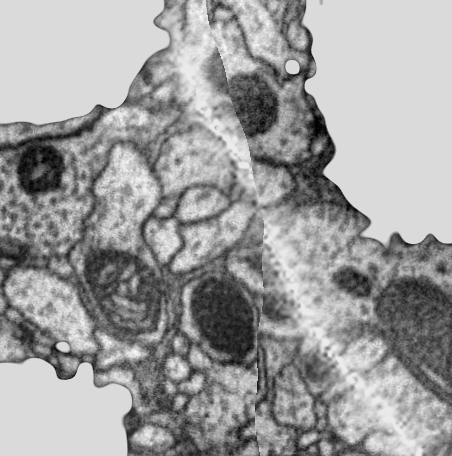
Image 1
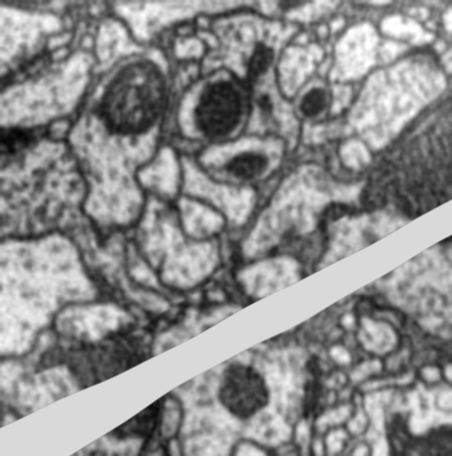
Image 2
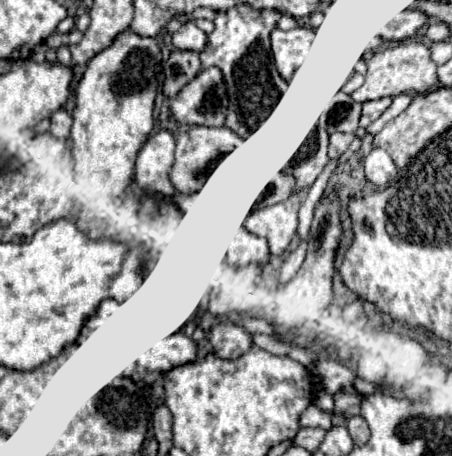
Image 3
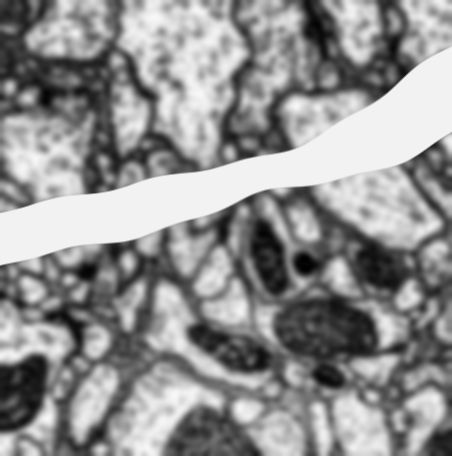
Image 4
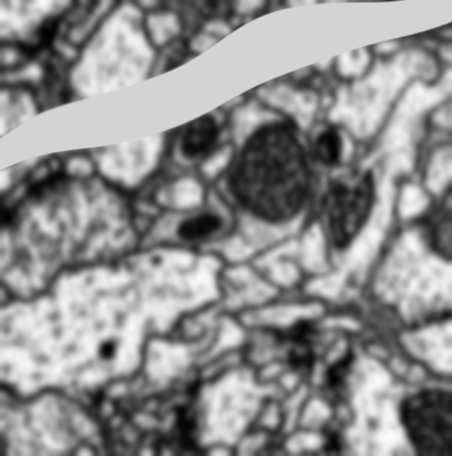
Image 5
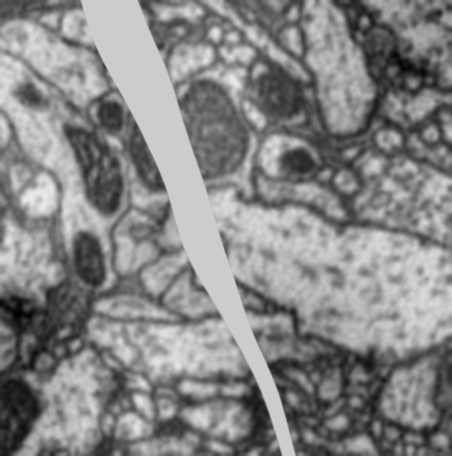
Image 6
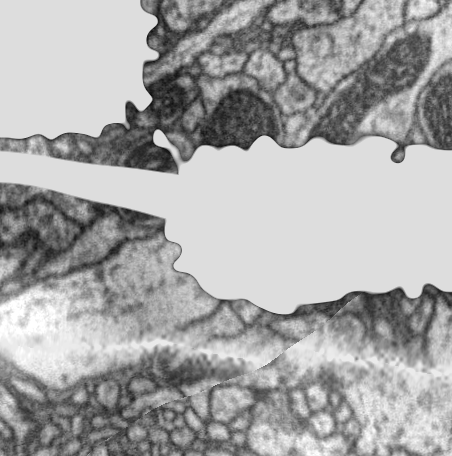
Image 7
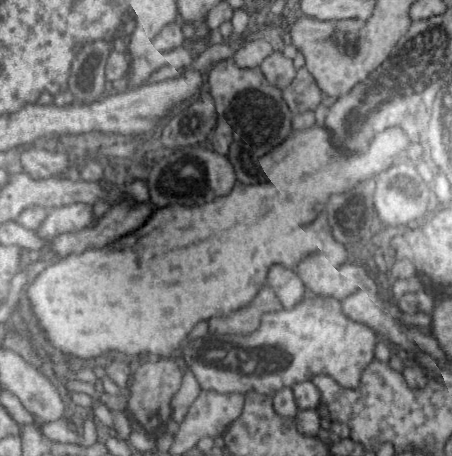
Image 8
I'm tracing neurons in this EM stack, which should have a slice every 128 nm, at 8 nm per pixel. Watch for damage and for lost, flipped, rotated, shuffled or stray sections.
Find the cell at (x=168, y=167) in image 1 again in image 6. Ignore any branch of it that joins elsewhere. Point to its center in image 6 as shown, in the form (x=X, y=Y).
(x=195, y=303)

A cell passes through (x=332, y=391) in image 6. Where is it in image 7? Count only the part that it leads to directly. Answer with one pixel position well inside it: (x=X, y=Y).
(x=107, y=391)

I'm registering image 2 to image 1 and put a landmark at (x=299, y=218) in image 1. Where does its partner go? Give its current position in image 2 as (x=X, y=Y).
(x=292, y=255)

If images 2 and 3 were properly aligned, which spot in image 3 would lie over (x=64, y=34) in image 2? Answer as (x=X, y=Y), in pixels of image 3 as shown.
(x=61, y=23)

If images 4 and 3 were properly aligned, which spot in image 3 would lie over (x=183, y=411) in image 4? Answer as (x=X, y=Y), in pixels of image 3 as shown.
(x=396, y=242)

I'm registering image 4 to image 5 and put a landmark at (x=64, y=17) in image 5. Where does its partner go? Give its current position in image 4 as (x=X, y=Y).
(x=443, y=161)

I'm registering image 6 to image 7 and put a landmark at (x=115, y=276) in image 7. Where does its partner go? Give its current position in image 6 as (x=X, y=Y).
(x=323, y=236)

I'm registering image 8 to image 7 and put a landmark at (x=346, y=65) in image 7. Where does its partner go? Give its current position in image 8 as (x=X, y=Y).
(x=359, y=65)

